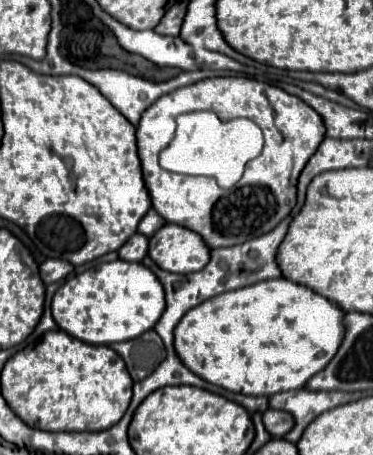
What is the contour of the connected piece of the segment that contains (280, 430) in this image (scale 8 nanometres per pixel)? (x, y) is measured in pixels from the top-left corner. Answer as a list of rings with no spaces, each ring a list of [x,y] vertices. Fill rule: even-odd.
[[[267,409],[267,411],[263,413],[263,425],[265,425],[265,429],[271,433],[271,437],[285,437],[285,435],[293,429],[295,421],[293,421],[293,417],[291,417],[289,413],[285,413],[285,411]]]

